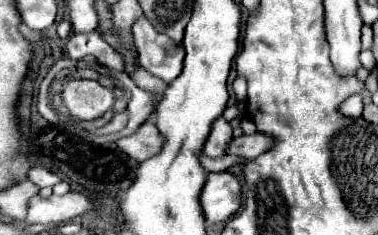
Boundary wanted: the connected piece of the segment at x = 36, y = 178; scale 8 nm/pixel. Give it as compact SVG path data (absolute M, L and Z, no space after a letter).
M35 165L35 167L31 167L31 171L29 171L29 179L31 179L37 187L53 187L55 183L61 181L61 177L59 177L57 173L49 171L49 169L43 167L43 165Z

